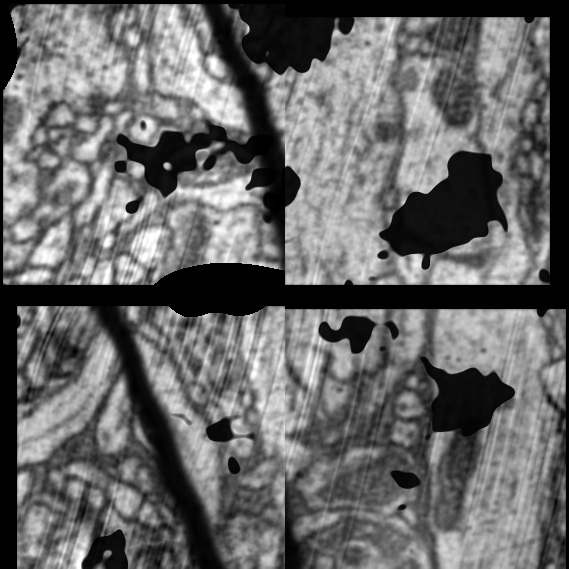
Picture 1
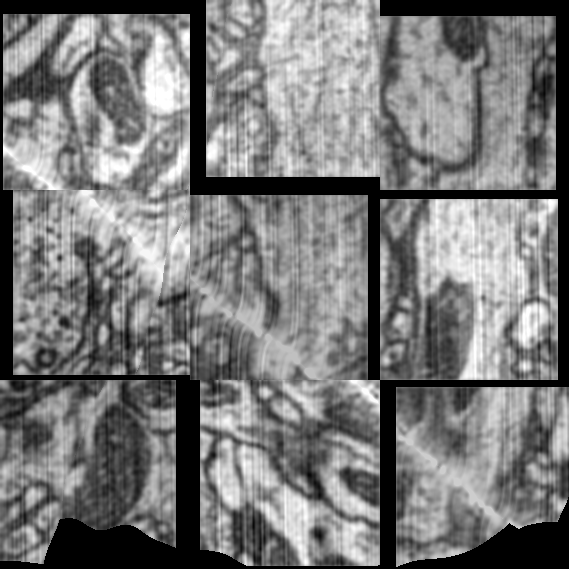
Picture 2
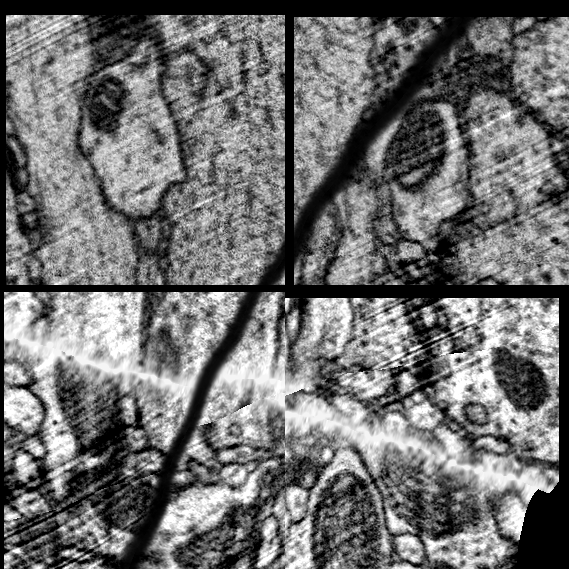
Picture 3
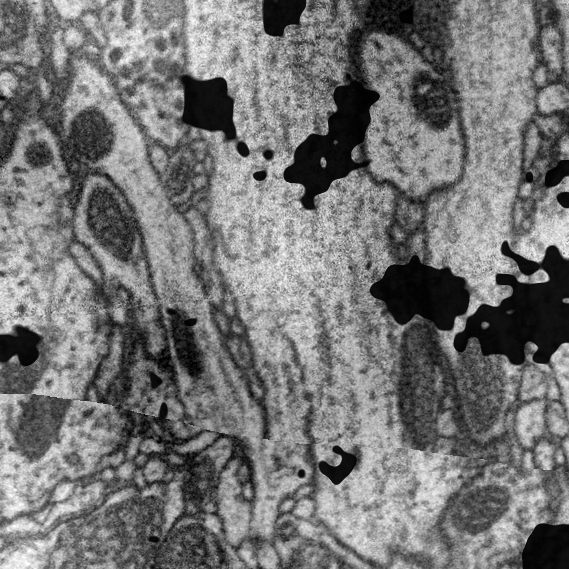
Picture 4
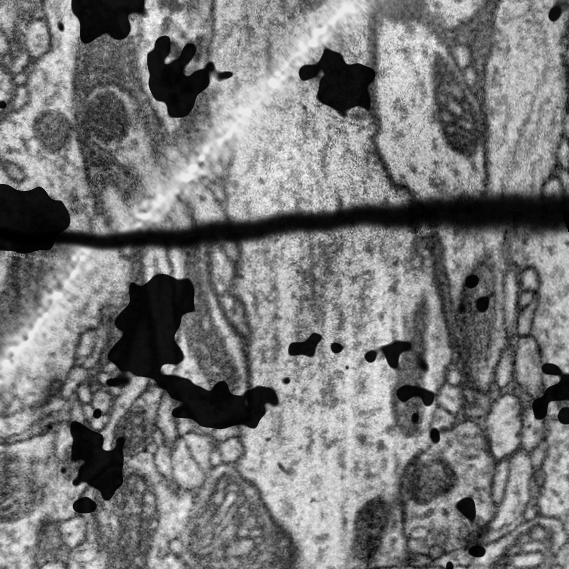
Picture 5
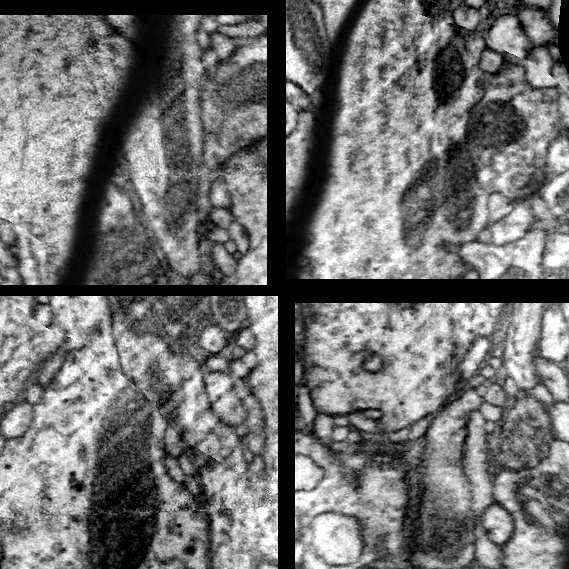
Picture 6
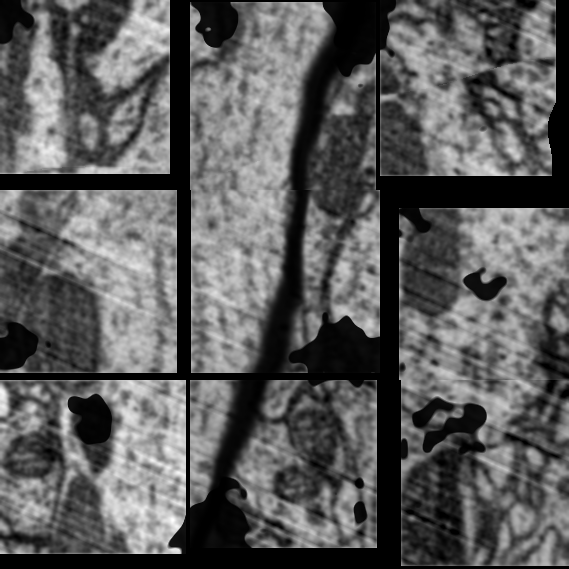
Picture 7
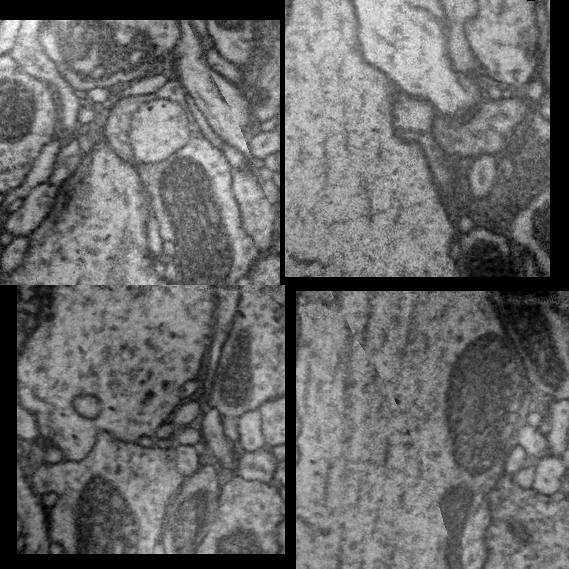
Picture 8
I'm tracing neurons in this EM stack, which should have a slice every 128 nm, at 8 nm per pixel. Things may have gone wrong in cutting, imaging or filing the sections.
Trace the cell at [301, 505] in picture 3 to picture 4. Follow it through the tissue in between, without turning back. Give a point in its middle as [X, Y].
[235, 510]

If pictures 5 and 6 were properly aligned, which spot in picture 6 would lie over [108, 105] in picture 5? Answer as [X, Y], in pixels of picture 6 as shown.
[139, 301]

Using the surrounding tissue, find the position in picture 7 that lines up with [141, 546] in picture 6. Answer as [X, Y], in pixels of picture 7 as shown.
[413, 301]

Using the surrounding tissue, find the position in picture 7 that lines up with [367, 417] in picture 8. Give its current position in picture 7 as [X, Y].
[224, 346]

